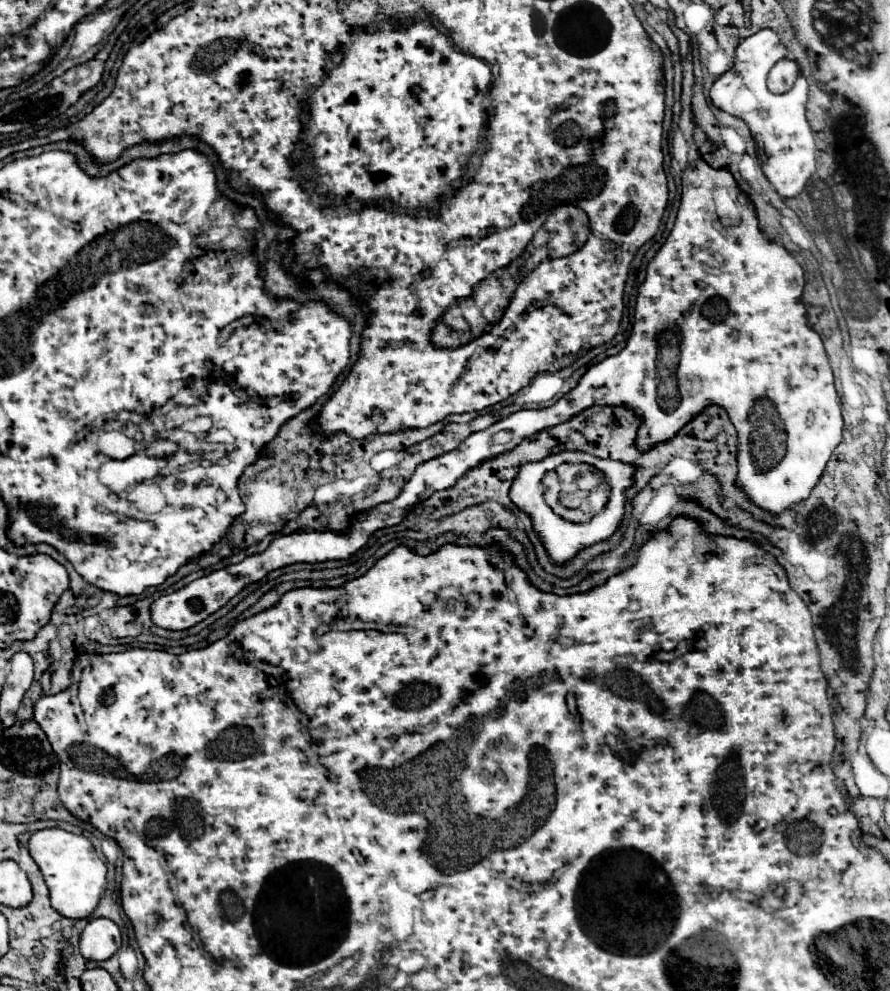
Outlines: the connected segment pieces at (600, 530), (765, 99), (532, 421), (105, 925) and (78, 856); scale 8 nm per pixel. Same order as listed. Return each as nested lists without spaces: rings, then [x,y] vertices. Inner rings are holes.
[[[559,452],[559,454],[551,454],[539,462],[527,462],[523,466],[519,466],[519,474],[515,476],[515,482],[509,490],[509,498],[511,502],[521,510],[525,512],[531,522],[533,522],[533,530],[537,532],[541,544],[545,546],[551,562],[555,564],[565,564],[569,560],[573,560],[583,548],[587,546],[593,546],[597,542],[603,542],[607,538],[611,538],[611,534],[615,534],[621,526],[621,520],[623,520],[623,514],[625,514],[625,490],[633,486],[633,476],[637,474],[637,466],[633,464],[627,464],[627,462],[617,462],[617,460],[603,460],[603,458],[597,458],[593,454],[587,454],[587,452]],[[563,462],[587,462],[591,466],[595,466],[597,470],[601,470],[609,484],[611,484],[611,494],[609,494],[609,502],[605,506],[603,512],[595,514],[587,524],[573,524],[573,522],[567,522],[563,518],[559,518],[543,500],[543,486],[541,486],[541,478],[547,470],[553,470],[557,468],[559,464]]]
[[[761,30],[741,40],[735,52],[733,68],[719,76],[709,90],[711,102],[719,110],[737,116],[749,124],[751,134],[757,142],[761,170],[781,198],[797,196],[815,172],[815,140],[811,126],[805,118],[807,80],[803,74],[799,78],[797,76],[799,66],[795,60],[787,58],[787,48],[781,44],[779,36],[773,30]]]
[[[669,18],[669,28],[679,40],[679,54],[683,64],[683,94],[681,94],[683,110],[679,118],[679,130],[683,132],[689,144],[689,164],[683,170],[683,196],[681,196],[681,206],[677,210],[675,226],[669,238],[665,240],[665,244],[655,254],[655,258],[649,262],[647,278],[639,288],[637,306],[635,306],[635,324],[627,340],[627,346],[617,356],[605,358],[603,362],[591,366],[583,374],[577,388],[573,388],[563,398],[559,398],[555,406],[520,410],[491,424],[487,430],[473,432],[469,438],[461,442],[459,448],[419,464],[411,480],[401,490],[399,498],[393,502],[381,504],[379,506],[381,512],[365,512],[355,516],[349,534],[333,534],[333,532],[315,534],[311,530],[297,530],[291,536],[275,538],[269,544],[269,548],[261,554],[247,556],[239,564],[215,570],[209,576],[203,576],[173,594],[157,598],[151,606],[151,620],[159,628],[187,630],[199,624],[201,620],[217,612],[221,606],[225,606],[245,586],[263,580],[269,572],[277,568],[283,568],[295,562],[317,564],[327,560],[347,560],[367,544],[373,532],[399,524],[415,504],[427,500],[437,490],[447,490],[455,486],[455,482],[463,474],[467,474],[471,468],[491,458],[497,458],[507,450],[513,450],[515,446],[519,446],[523,438],[529,438],[539,430],[563,424],[575,414],[581,414],[591,406],[625,406],[627,410],[631,410],[641,420],[637,438],[635,438],[635,448],[639,452],[649,452],[657,444],[671,440],[687,422],[691,422],[691,418],[695,418],[695,414],[701,414],[707,406],[711,404],[721,406],[723,410],[727,410],[739,438],[739,446],[737,446],[739,470],[735,478],[737,488],[741,488],[755,506],[771,514],[781,514],[783,510],[791,508],[799,500],[809,498],[813,486],[817,484],[819,476],[825,470],[825,464],[831,452],[843,438],[843,418],[841,418],[841,406],[837,400],[833,374],[827,362],[821,336],[807,326],[805,308],[799,300],[805,284],[803,270],[781,244],[771,242],[757,228],[757,218],[749,202],[743,206],[741,220],[737,226],[721,226],[713,206],[713,190],[715,188],[729,190],[735,202],[739,202],[737,198],[741,190],[737,188],[733,176],[727,170],[713,170],[697,154],[697,146],[693,142],[695,124],[691,114],[691,86],[693,86],[693,58],[689,50],[691,40],[689,40],[689,34],[685,34],[675,26],[675,18]]]
[[[95,918],[89,920],[85,930],[81,932],[79,948],[83,958],[87,960],[107,960],[111,958],[121,946],[121,932],[119,926],[109,918]]]
[[[61,828],[39,830],[29,840],[29,852],[39,866],[51,894],[51,906],[65,918],[87,918],[105,892],[107,866],[97,856],[95,848],[85,836],[65,832]]]

